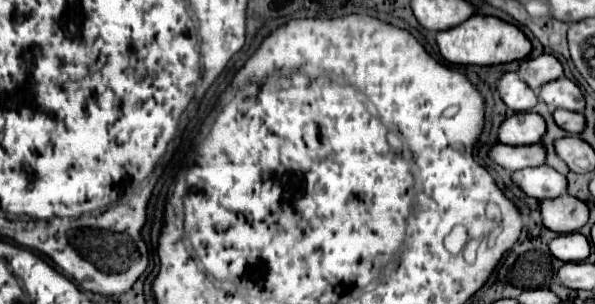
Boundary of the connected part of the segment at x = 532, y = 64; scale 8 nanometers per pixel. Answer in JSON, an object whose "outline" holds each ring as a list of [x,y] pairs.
{"outline":[[[544,53],[544,55],[536,57],[536,59],[528,59],[528,63],[524,61],[524,65],[520,67],[518,73],[538,93],[542,85],[546,85],[546,83],[550,83],[554,79],[560,79],[564,75],[564,67],[554,55]]]}

